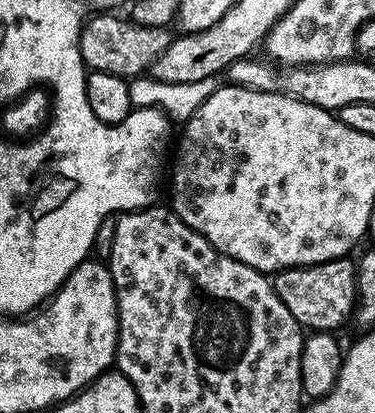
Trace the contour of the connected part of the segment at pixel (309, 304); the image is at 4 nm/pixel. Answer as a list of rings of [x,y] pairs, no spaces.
[[[350,257],[329,260],[312,266],[294,266],[288,270],[280,270],[274,275],[273,285],[277,296],[281,296],[281,304],[289,308],[293,320],[297,320],[304,331],[314,332],[325,330],[328,332],[338,331],[338,326],[343,326],[354,315],[359,292],[359,276],[357,266]]]

